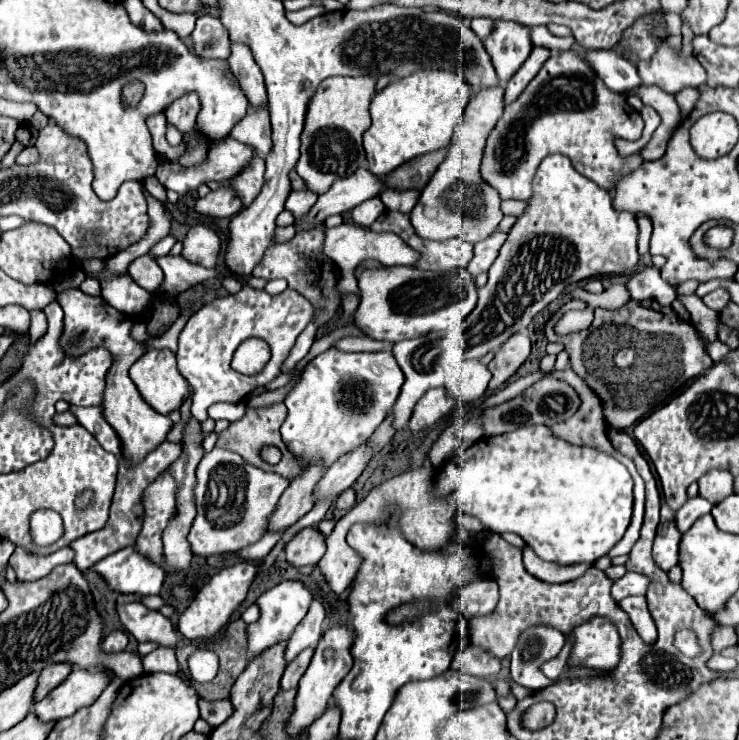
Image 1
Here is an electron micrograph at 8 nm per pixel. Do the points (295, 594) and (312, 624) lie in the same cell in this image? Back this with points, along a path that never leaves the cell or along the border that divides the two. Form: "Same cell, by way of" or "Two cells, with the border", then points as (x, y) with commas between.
Two cells, with the border (287, 641), (294, 633), (296, 626), (300, 624), (308, 613), (315, 597)

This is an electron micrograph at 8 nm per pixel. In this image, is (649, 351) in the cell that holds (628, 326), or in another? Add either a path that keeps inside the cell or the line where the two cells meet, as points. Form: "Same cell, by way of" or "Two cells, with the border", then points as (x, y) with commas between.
Same cell, by way of (637, 338)

